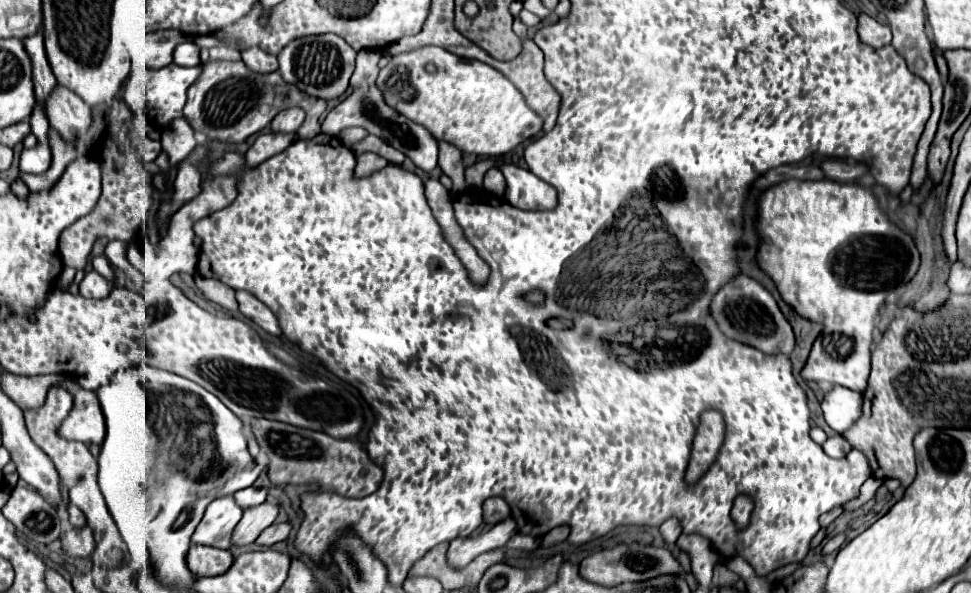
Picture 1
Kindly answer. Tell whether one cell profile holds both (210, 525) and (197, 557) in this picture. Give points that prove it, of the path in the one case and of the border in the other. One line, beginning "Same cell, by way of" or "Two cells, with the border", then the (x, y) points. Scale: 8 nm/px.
Two cells, with the border (191, 544), (207, 545), (210, 547), (217, 547), (218, 549), (231, 550)

